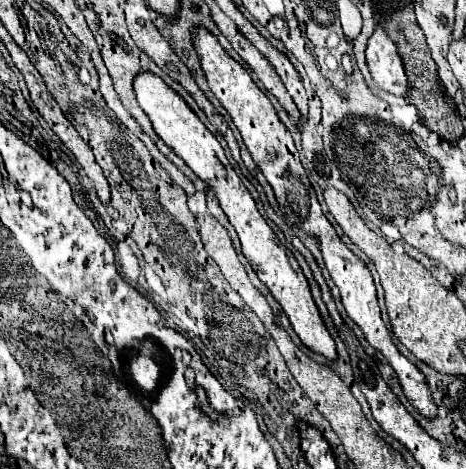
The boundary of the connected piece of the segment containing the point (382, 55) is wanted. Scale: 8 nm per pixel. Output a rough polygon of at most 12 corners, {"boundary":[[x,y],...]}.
{"boundary":[[378,27],[366,63],[374,83],[392,95],[408,81],[396,45]]}

